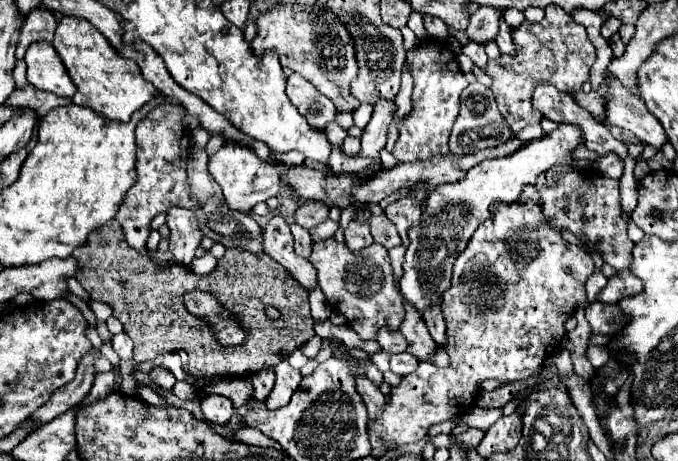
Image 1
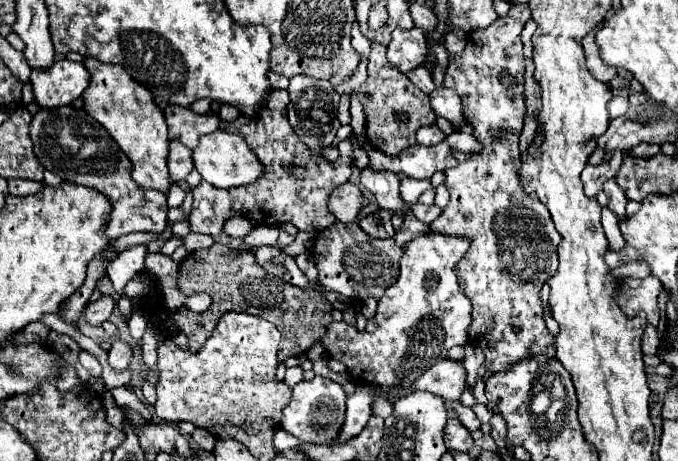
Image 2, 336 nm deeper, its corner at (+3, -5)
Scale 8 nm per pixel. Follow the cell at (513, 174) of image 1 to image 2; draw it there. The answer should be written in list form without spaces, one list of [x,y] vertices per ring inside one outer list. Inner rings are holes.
[[[439,233],[419,235],[413,241],[409,241],[405,247],[405,255],[401,257],[401,275],[397,283],[391,285],[379,299],[377,313],[375,317],[367,319],[365,331],[359,331],[355,325],[349,325],[345,321],[331,321],[327,325],[325,335],[321,335],[319,339],[327,355],[331,359],[341,361],[355,383],[377,385],[383,391],[397,387],[409,389],[415,383],[415,379],[419,379],[433,363],[437,363],[437,359],[445,359],[447,351],[453,345],[465,345],[469,339],[467,329],[471,323],[471,303],[469,297],[461,291],[459,277],[455,273],[455,265],[465,255],[467,247],[469,239]]]

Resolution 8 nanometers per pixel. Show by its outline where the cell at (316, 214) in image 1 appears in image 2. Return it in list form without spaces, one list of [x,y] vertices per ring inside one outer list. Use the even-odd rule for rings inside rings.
[[[343,183],[329,197],[329,209],[341,223],[357,223],[363,207],[363,193],[353,183]]]

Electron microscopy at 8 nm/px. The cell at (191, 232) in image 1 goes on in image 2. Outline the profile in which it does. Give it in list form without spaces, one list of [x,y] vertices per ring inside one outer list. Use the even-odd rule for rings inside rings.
[[[269,89],[265,95],[265,111],[257,115],[257,119],[249,119],[247,115],[239,115],[233,123],[223,123],[227,127],[235,127],[249,149],[257,153],[257,159],[265,167],[265,175],[257,179],[257,183],[249,183],[243,187],[219,189],[211,183],[201,181],[193,189],[193,211],[189,217],[191,231],[219,235],[227,219],[235,215],[243,215],[261,225],[283,225],[293,223],[299,231],[319,233],[325,227],[335,223],[329,211],[329,195],[335,187],[343,185],[351,179],[353,173],[353,145],[349,139],[339,141],[339,157],[337,161],[327,161],[321,155],[313,153],[289,127],[287,121],[287,105],[289,91],[287,89]]]

